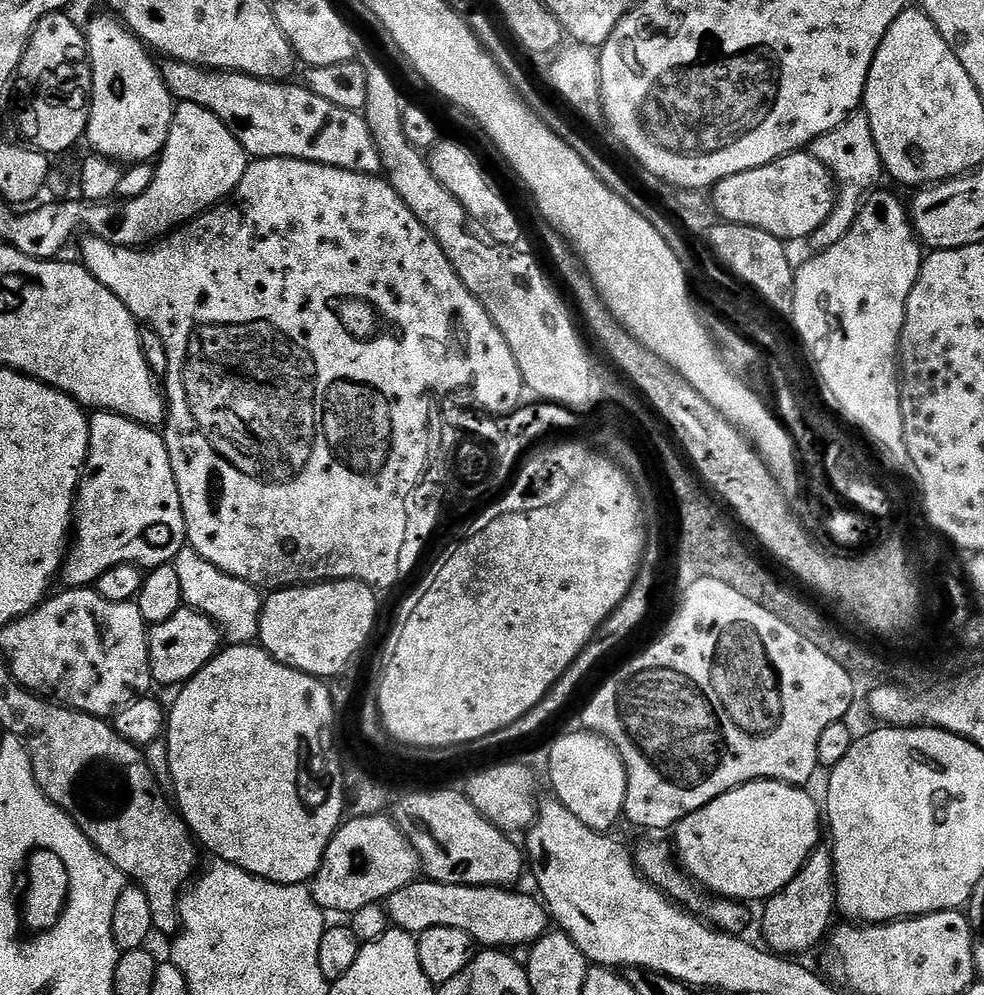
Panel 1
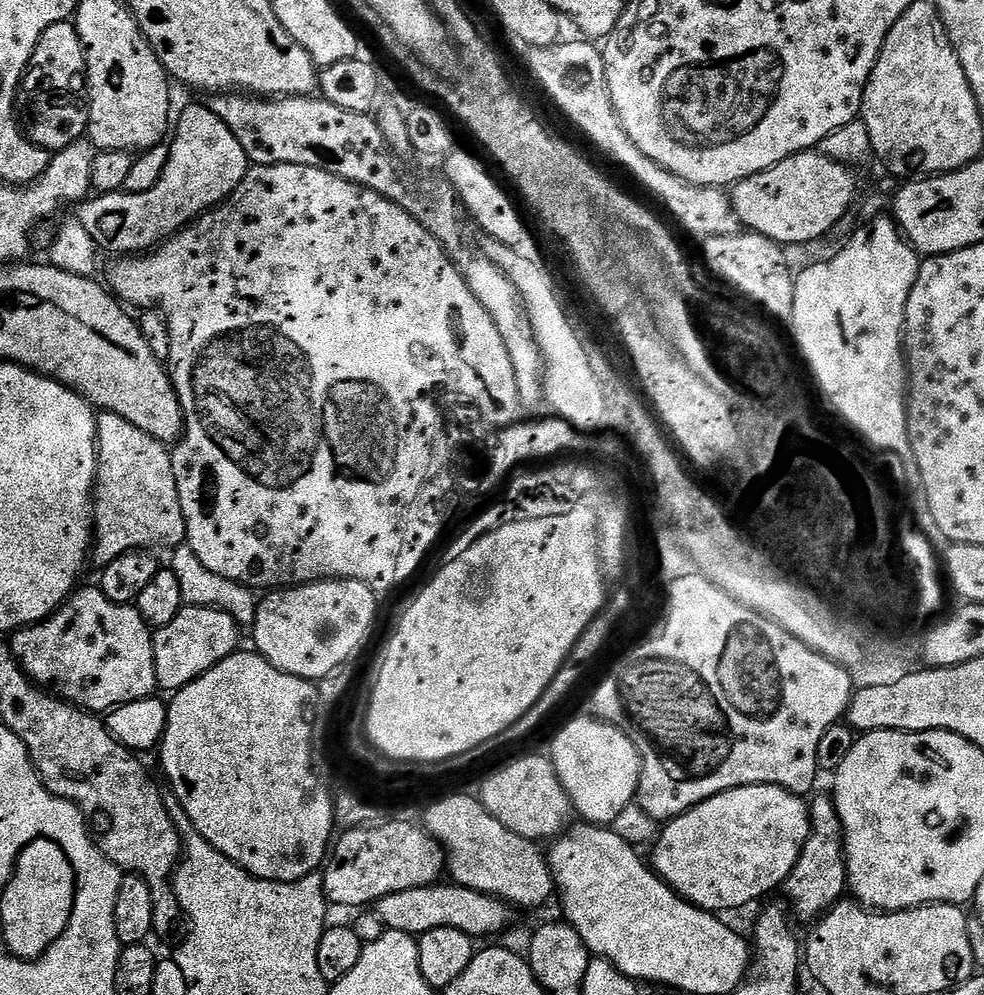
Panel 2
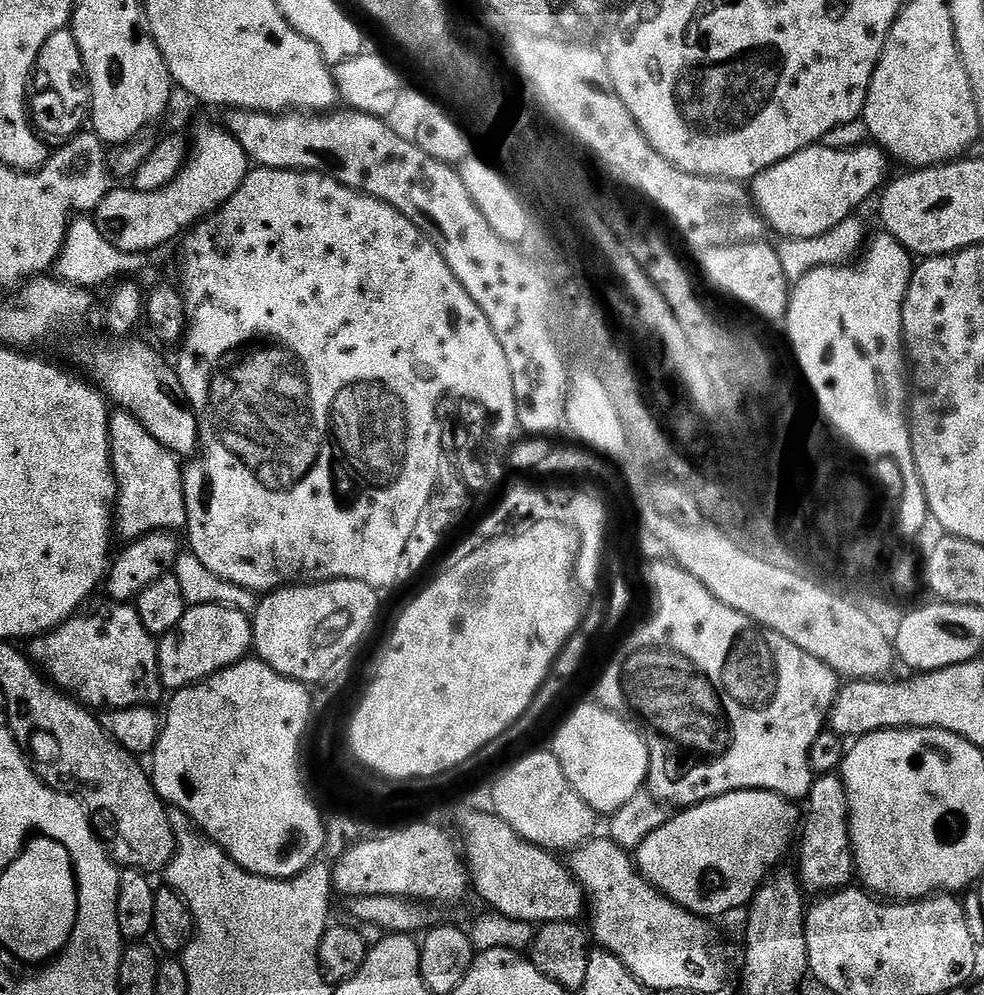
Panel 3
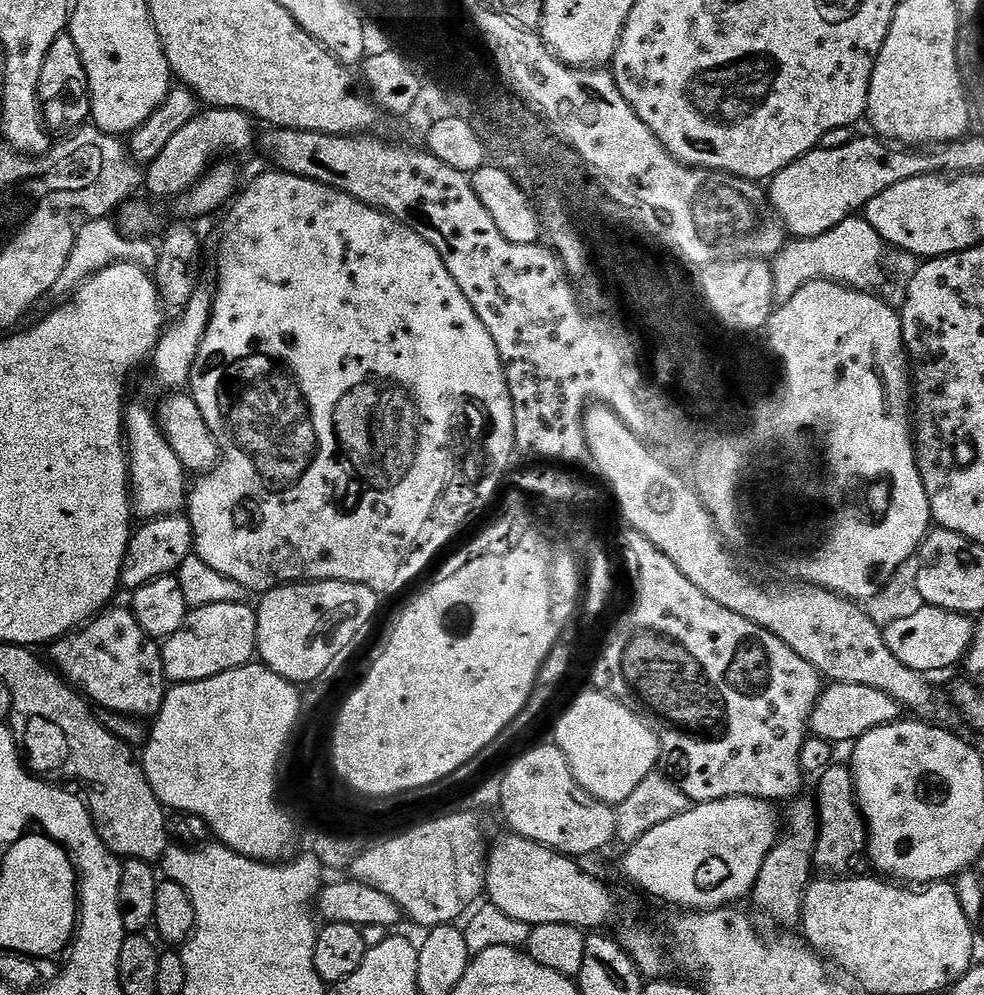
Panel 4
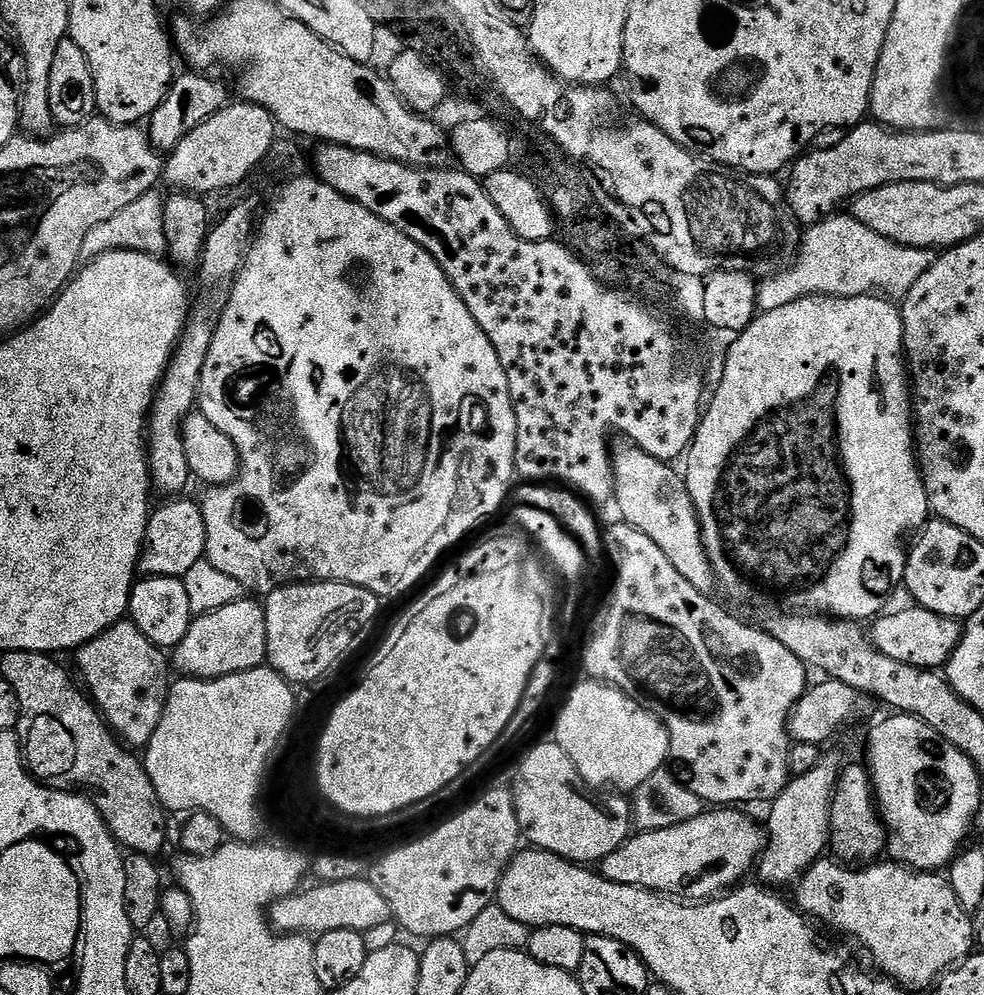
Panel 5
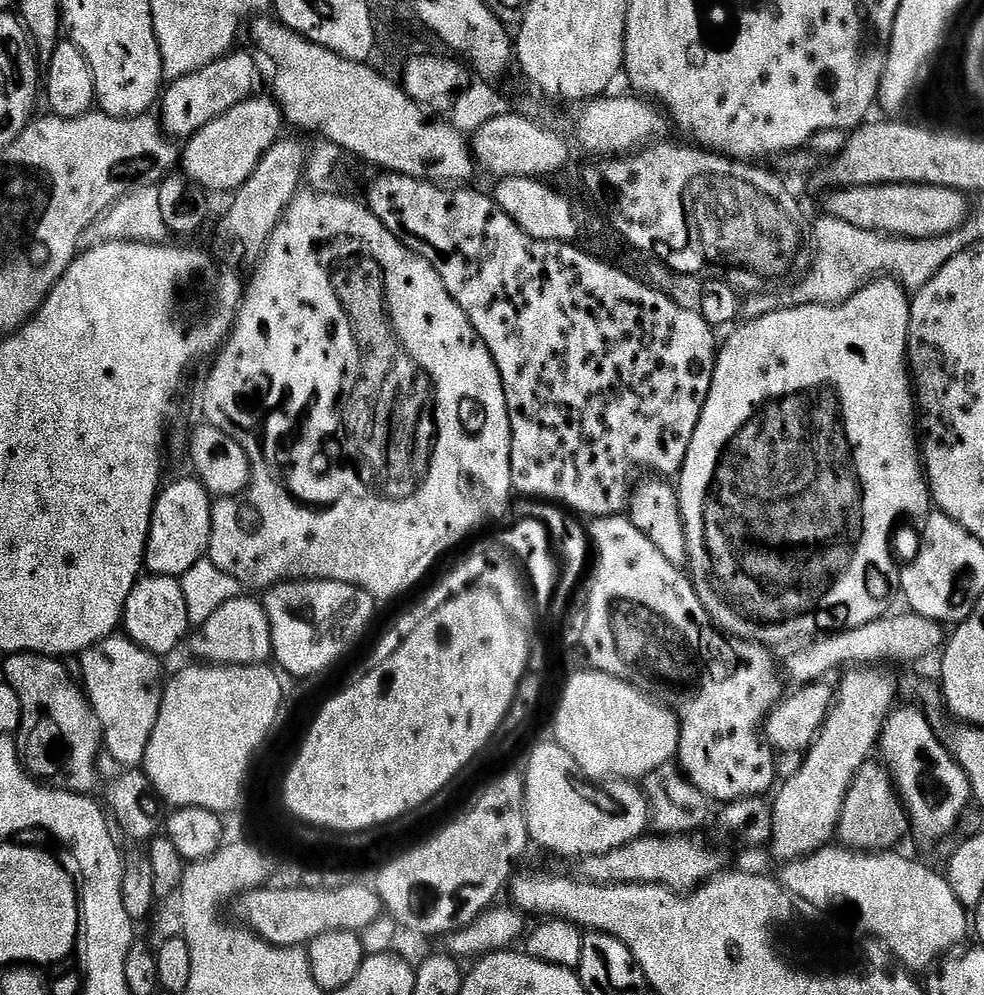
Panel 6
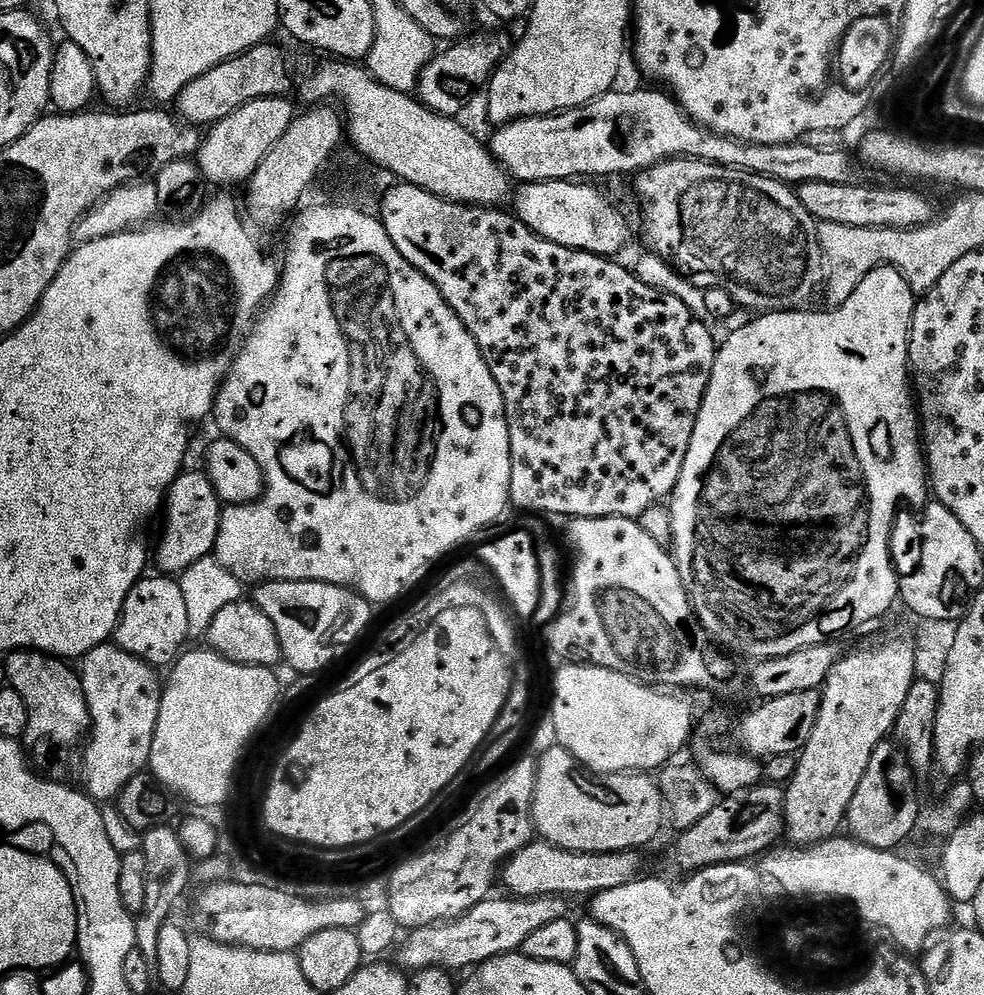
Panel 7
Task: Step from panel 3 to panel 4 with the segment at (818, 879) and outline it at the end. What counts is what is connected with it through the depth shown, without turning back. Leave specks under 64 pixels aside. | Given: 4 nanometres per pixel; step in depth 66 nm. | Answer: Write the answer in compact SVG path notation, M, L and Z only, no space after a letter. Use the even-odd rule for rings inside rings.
M833 763L815 781L816 820L820 824L816 843L815 867L832 878L852 878L863 873L868 855L868 828L856 802L856 787L851 767Z

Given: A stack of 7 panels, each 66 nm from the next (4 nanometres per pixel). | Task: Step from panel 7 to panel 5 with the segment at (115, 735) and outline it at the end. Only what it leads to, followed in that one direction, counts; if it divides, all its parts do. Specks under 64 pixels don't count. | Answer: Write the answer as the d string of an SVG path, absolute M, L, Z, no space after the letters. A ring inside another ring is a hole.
M125 618L119 624L110 626L102 634L98 634L98 638L83 644L75 656L76 664L80 667L79 679L88 683L87 691L96 707L100 709L108 727L129 749L147 749L154 730L158 730L158 722L162 722L162 714L168 701L170 660L169 657L168 660L164 657L167 656L165 649L150 642L150 638L146 638L146 634L142 634L142 630L138 630L138 626L134 626L131 619Z

